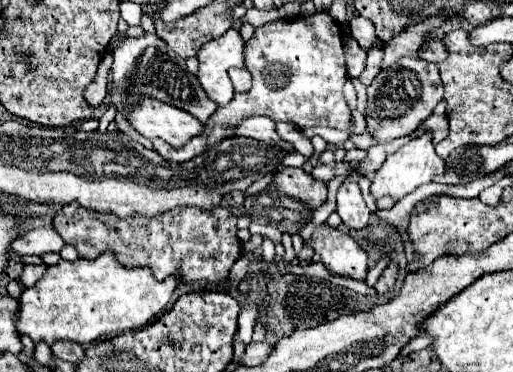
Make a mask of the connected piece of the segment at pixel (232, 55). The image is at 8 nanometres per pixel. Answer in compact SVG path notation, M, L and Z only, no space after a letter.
M230 28L224 36L206 42L198 50L200 68L196 78L208 98L218 106L224 106L228 100L232 100L234 88L228 78L228 68L244 64L242 50L244 40L236 28Z

